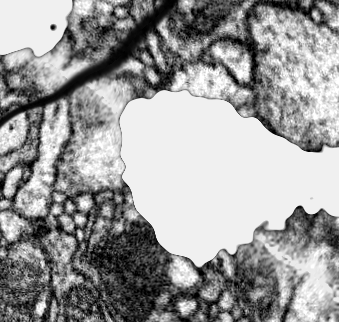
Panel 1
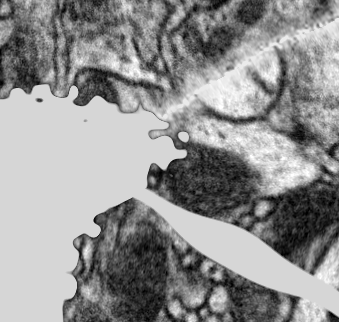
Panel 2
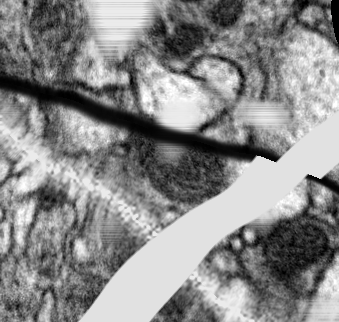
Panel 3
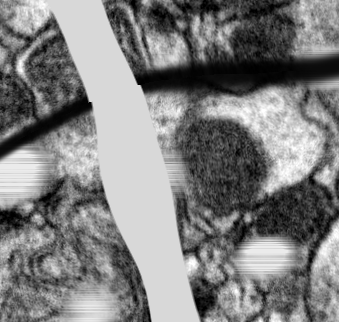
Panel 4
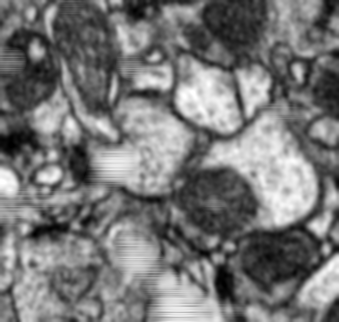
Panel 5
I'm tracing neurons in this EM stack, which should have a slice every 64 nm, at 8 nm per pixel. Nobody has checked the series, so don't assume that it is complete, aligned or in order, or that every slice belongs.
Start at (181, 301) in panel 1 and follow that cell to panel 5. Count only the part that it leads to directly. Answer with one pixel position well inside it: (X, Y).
(166, 280)

